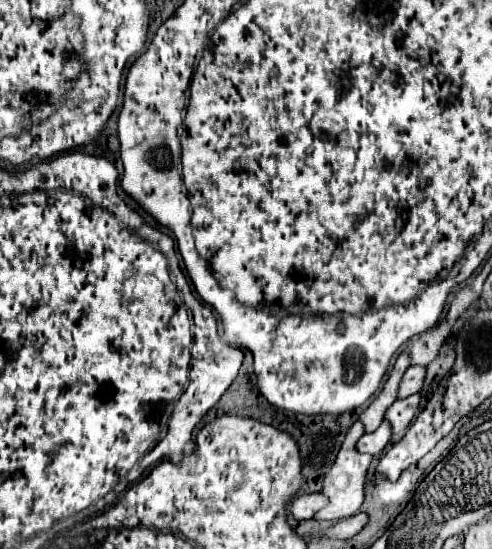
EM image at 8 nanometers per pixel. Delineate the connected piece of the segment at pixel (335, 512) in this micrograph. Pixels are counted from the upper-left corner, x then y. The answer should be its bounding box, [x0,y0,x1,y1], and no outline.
[316,422,372,520]

